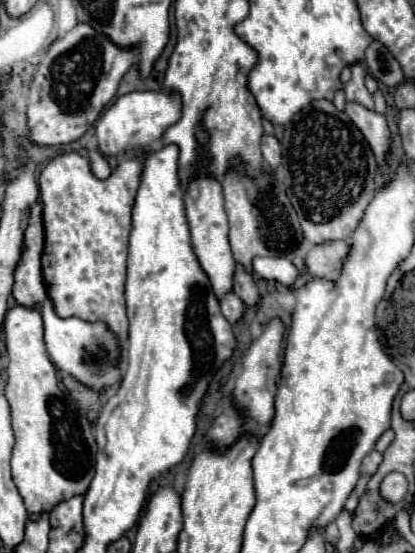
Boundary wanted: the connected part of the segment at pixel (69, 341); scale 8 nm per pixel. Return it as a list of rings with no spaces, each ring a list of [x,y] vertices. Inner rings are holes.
[[[45,298],[41,306],[43,324],[45,324],[45,346],[49,352],[51,362],[55,368],[63,374],[69,374],[79,384],[95,390],[105,392],[117,384],[121,384],[121,342],[113,332],[109,332],[109,326],[101,320],[87,322],[81,318],[59,318],[53,310],[53,304],[49,298]]]

